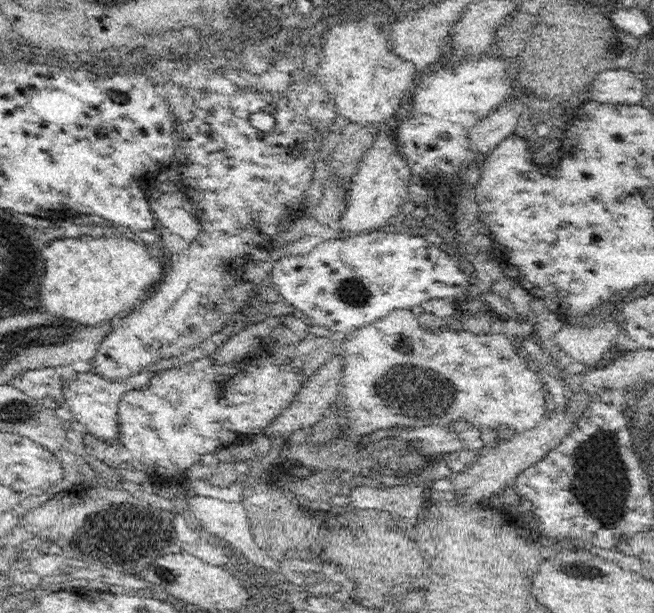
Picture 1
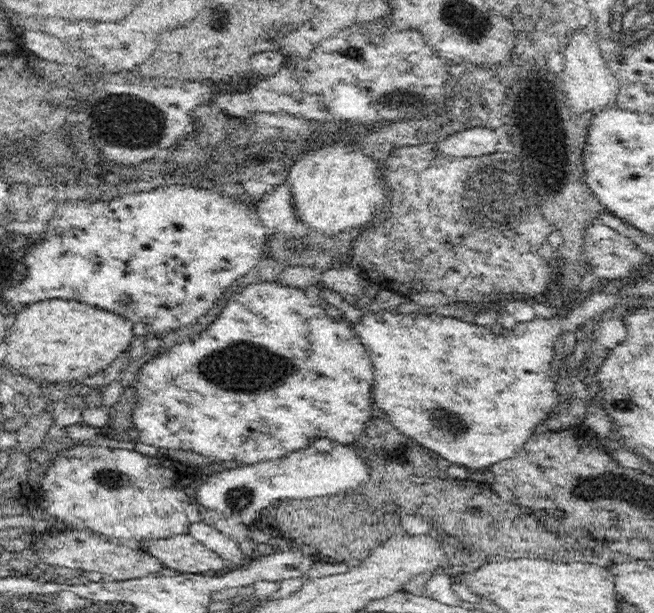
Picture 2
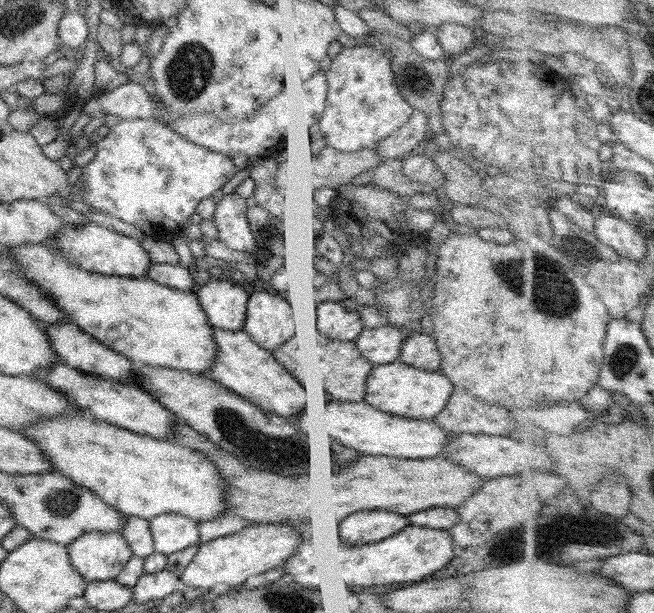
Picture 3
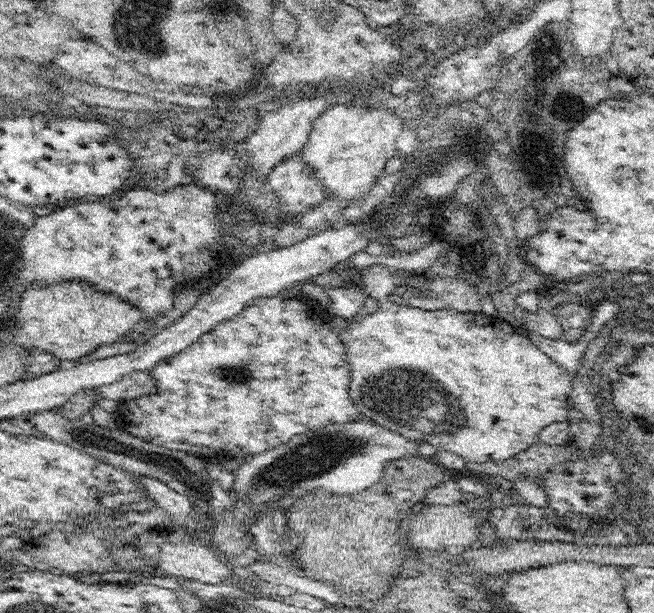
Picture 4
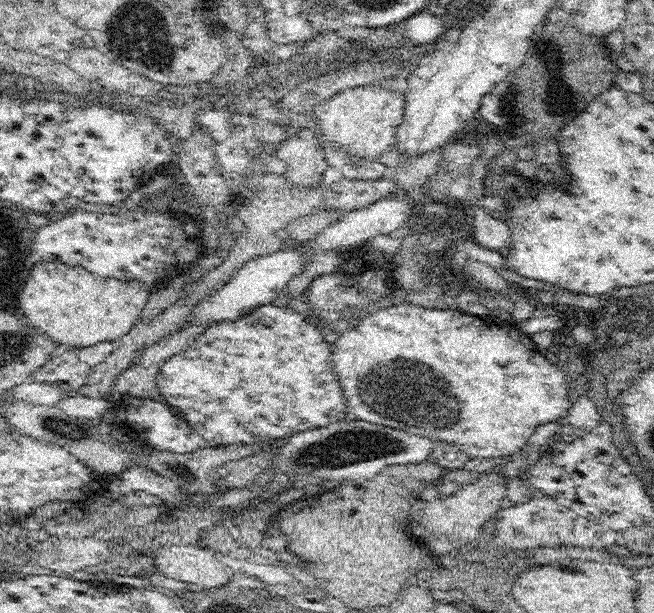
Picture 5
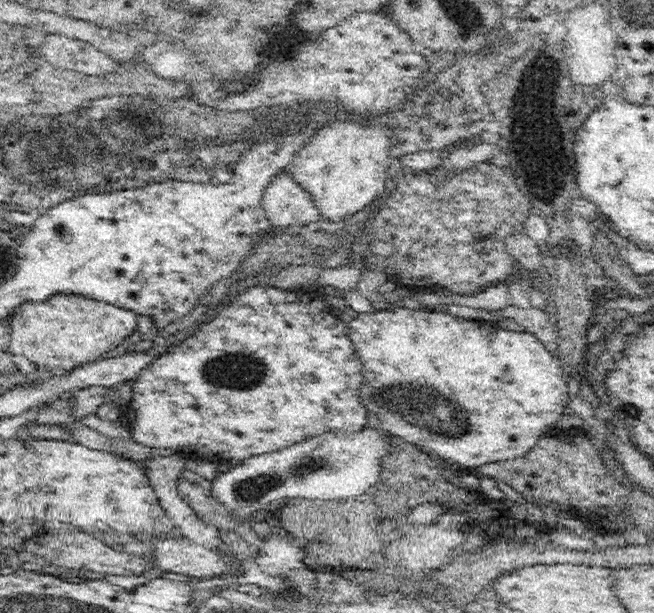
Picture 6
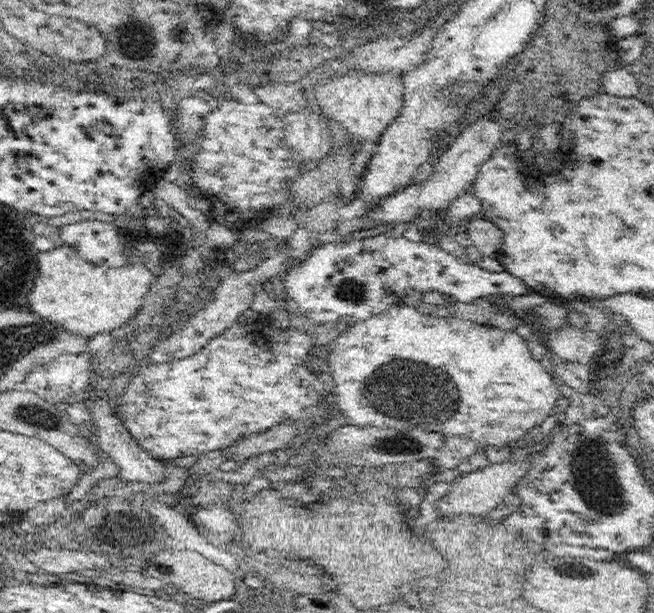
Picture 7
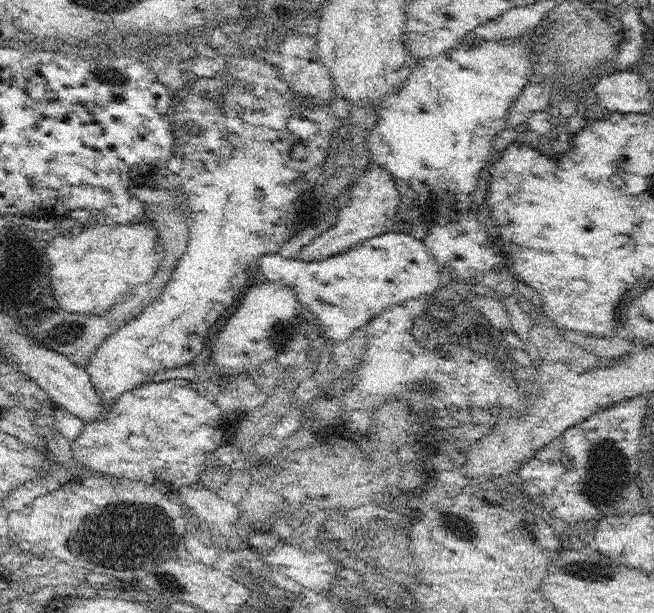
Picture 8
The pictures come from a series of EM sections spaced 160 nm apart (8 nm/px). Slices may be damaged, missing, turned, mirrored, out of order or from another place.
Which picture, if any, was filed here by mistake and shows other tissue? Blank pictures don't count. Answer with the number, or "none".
3

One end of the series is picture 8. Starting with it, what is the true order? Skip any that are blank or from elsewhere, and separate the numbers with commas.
8, 1, 7, 5, 4, 6, 2

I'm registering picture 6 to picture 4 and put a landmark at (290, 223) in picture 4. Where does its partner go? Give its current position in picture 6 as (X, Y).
(290, 223)

